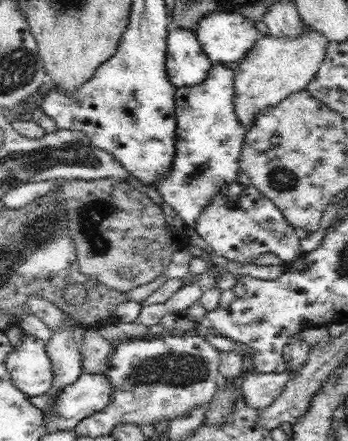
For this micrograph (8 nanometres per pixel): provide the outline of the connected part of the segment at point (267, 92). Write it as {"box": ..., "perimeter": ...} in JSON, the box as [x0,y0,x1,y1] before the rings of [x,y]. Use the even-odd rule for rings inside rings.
{"box":[233,23,330,129],"perimeter":[[[305,23],[304,33],[296,33],[296,37],[276,37],[274,33],[259,36],[253,49],[236,64],[233,104],[240,123],[249,129],[248,125],[252,125],[260,109],[276,105],[291,93],[307,89],[308,82],[326,59],[328,43],[330,41],[323,33],[314,31]]]}

